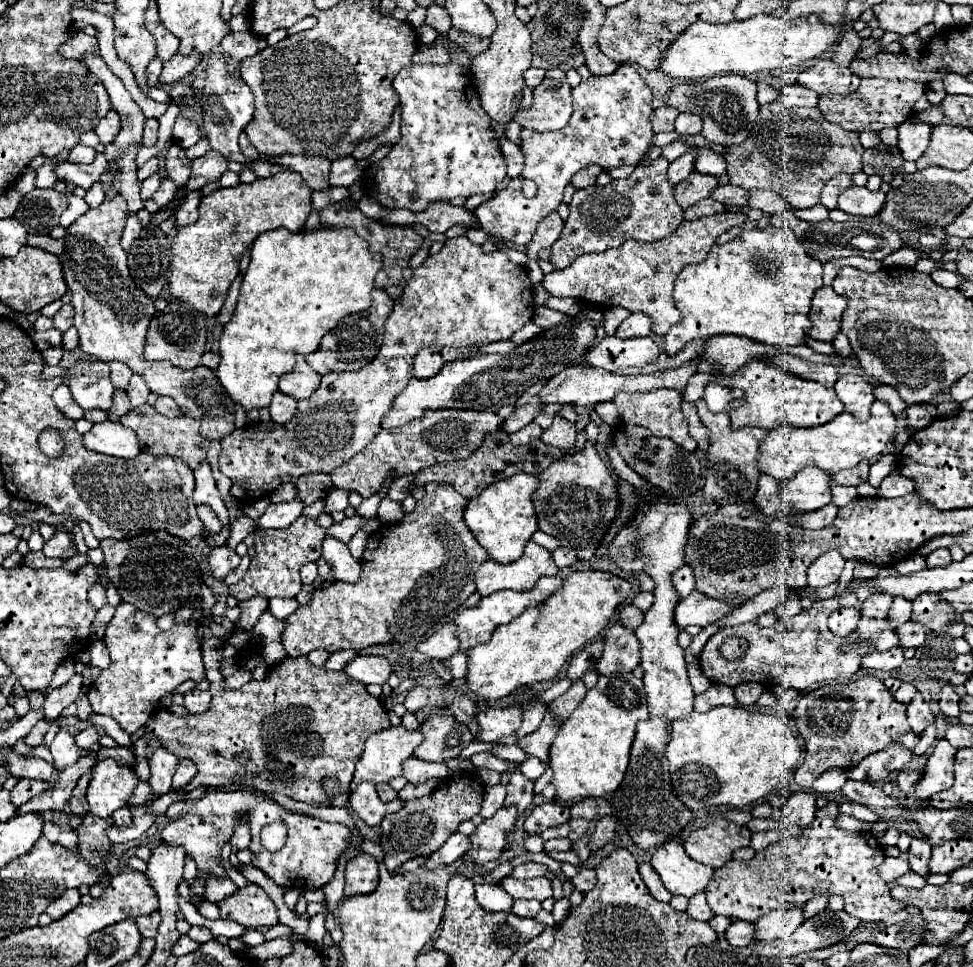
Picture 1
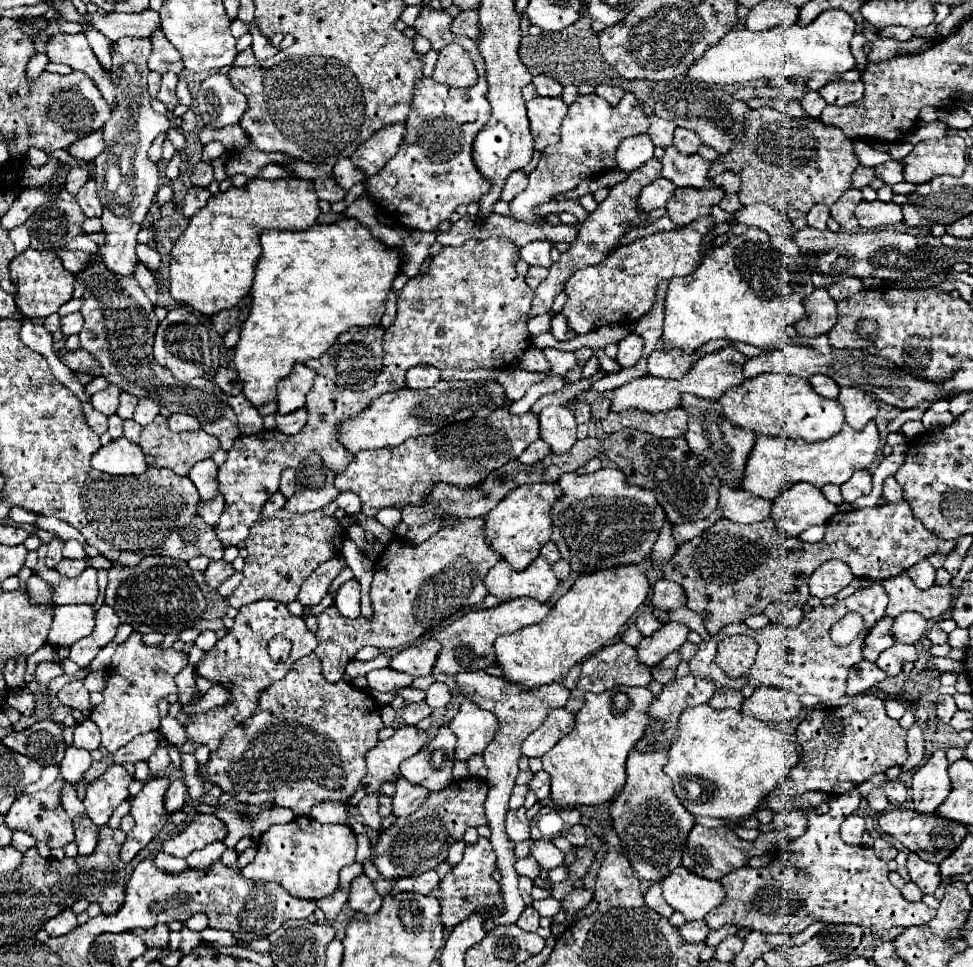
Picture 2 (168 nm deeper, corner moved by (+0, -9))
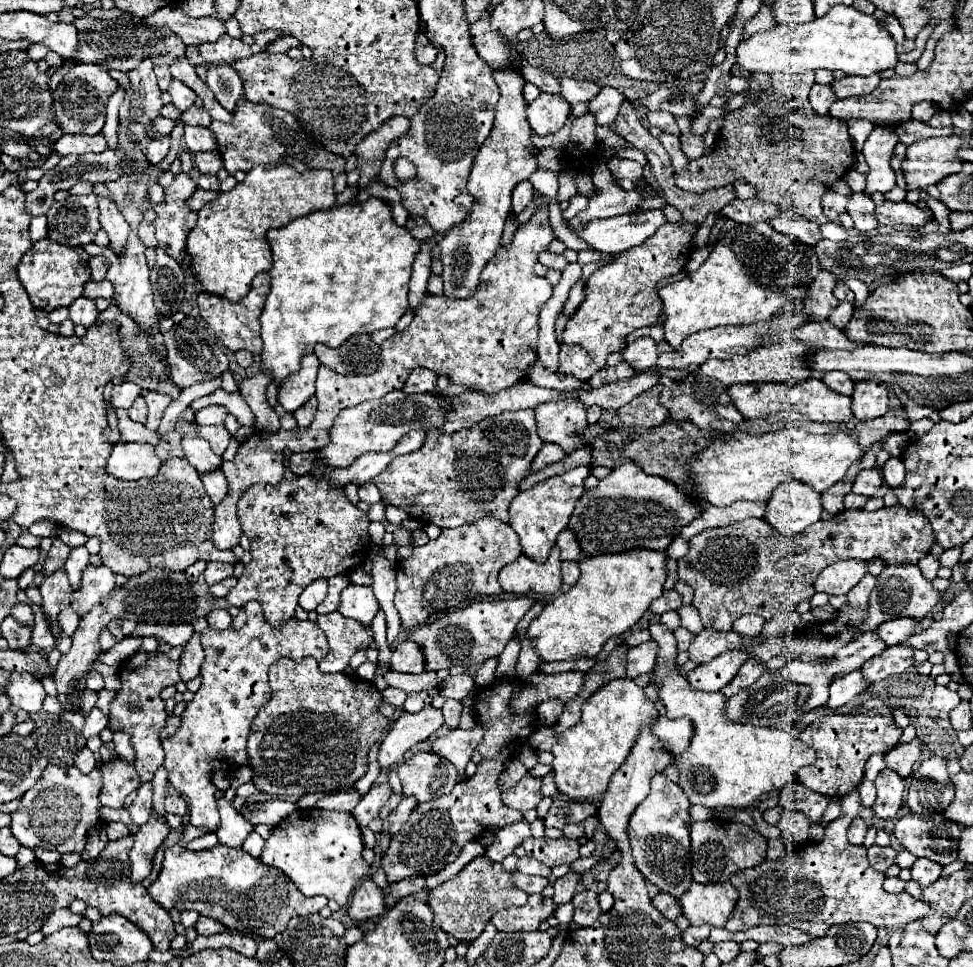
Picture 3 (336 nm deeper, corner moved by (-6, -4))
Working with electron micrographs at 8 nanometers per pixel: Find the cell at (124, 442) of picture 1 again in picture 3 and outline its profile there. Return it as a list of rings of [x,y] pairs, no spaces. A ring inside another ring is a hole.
[[[117,443],[107,459],[107,473],[125,481],[155,477],[159,467],[161,459],[149,443]]]

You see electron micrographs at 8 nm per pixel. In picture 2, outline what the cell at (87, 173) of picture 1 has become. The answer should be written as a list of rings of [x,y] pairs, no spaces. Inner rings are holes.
[[[89,180],[87,186],[83,186],[83,190],[79,190],[79,200],[77,202],[83,208],[85,216],[89,216],[89,218],[101,218],[103,208],[101,208],[101,202],[97,198],[95,180]]]

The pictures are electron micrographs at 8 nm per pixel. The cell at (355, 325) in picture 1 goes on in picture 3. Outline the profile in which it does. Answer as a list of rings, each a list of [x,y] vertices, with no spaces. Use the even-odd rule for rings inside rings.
[[[353,335],[337,349],[315,345],[315,355],[325,367],[341,375],[373,373],[381,365],[381,349],[371,335]]]

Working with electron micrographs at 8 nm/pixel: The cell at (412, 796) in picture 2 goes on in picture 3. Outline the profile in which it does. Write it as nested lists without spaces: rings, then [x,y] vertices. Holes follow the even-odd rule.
[[[403,797],[403,801],[389,813],[389,817],[383,821],[383,831],[393,835],[399,833],[399,829],[403,827],[403,823],[409,819],[409,813],[413,811],[413,807],[417,805],[415,797]]]

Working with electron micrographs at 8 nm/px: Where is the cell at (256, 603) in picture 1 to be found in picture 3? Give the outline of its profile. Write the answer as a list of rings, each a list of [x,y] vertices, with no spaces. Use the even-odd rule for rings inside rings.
[[[249,601],[243,611],[247,613],[247,623],[241,631],[205,629],[201,635],[205,649],[205,659],[201,663],[203,683],[193,701],[187,703],[177,733],[163,739],[163,765],[169,773],[169,781],[189,805],[189,823],[195,827],[205,827],[209,833],[219,831],[221,823],[219,809],[215,805],[217,789],[211,785],[211,771],[235,771],[237,767],[247,765],[245,747],[251,721],[271,699],[271,689],[267,683],[269,667],[281,657],[299,661],[311,655],[321,661],[329,651],[327,637],[315,621],[291,617],[289,621],[273,627],[265,621],[257,601]]]

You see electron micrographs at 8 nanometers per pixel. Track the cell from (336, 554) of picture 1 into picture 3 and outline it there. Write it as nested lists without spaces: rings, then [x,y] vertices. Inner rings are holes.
[[[349,585],[341,591],[341,605],[339,613],[349,619],[357,619],[363,625],[371,625],[371,619],[375,617],[379,609],[379,603],[375,601],[373,589],[363,585]]]

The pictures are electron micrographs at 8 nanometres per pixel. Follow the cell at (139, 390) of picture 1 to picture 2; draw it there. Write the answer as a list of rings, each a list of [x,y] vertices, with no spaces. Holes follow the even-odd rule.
[[[139,398],[139,404],[137,404],[137,408],[135,408],[135,416],[133,416],[133,420],[135,422],[139,422],[141,426],[145,426],[145,424],[149,424],[157,414],[159,414],[159,404],[157,402],[153,402],[151,398]]]

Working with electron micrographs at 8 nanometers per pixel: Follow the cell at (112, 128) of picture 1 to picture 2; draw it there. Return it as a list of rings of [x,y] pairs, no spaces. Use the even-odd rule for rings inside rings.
[[[97,130],[97,132],[91,132],[89,136],[73,142],[67,152],[73,156],[73,158],[79,158],[79,160],[93,160],[95,156],[99,156],[103,152],[103,132]]]

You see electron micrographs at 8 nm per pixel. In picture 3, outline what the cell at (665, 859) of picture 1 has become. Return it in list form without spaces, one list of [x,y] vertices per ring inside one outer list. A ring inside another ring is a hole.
[[[693,881],[689,891],[681,895],[681,909],[691,925],[709,923],[713,927],[723,927],[735,907],[735,901],[737,889],[729,881],[715,885],[701,885]]]

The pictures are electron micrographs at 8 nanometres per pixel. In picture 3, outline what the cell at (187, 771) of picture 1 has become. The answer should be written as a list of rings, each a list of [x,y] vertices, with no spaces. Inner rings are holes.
[[[167,795],[165,797],[165,811],[167,813],[175,813],[175,815],[179,815],[179,817],[185,817],[187,815],[187,803],[185,803],[185,799],[181,797],[181,795]]]

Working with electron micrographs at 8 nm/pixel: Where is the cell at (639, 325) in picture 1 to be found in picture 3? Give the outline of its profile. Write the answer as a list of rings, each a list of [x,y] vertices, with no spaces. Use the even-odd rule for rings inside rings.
[[[639,337],[623,349],[623,359],[637,371],[657,365],[657,343],[651,337]]]

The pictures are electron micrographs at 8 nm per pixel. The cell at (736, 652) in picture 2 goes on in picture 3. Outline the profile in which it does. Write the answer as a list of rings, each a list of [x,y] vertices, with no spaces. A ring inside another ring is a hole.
[[[899,503],[877,511],[841,511],[827,521],[817,521],[797,537],[785,537],[777,533],[765,519],[745,519],[723,529],[705,529],[697,537],[693,537],[689,541],[689,553],[677,559],[677,577],[679,581],[685,581],[693,587],[693,605],[699,611],[705,627],[731,629],[733,621],[739,619],[743,613],[757,613],[765,621],[769,621],[779,611],[795,611],[801,601],[807,601],[815,595],[813,581],[817,579],[817,575],[827,565],[839,559],[881,559],[885,565],[915,565],[931,551],[935,543],[937,541],[933,541],[933,529],[929,525],[929,519],[919,509],[905,509]]]

